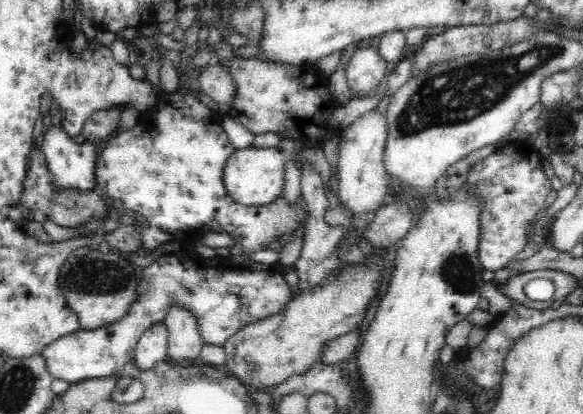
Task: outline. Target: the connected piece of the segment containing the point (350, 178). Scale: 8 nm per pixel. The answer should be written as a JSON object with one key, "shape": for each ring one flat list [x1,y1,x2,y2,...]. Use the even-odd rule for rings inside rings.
{"shape":[[375,110,364,113,339,133,339,158,336,165,338,185,335,194,339,204,353,214,357,223,357,234,361,232,362,225,386,205,385,196,390,193,383,163,385,135,385,118]]}

